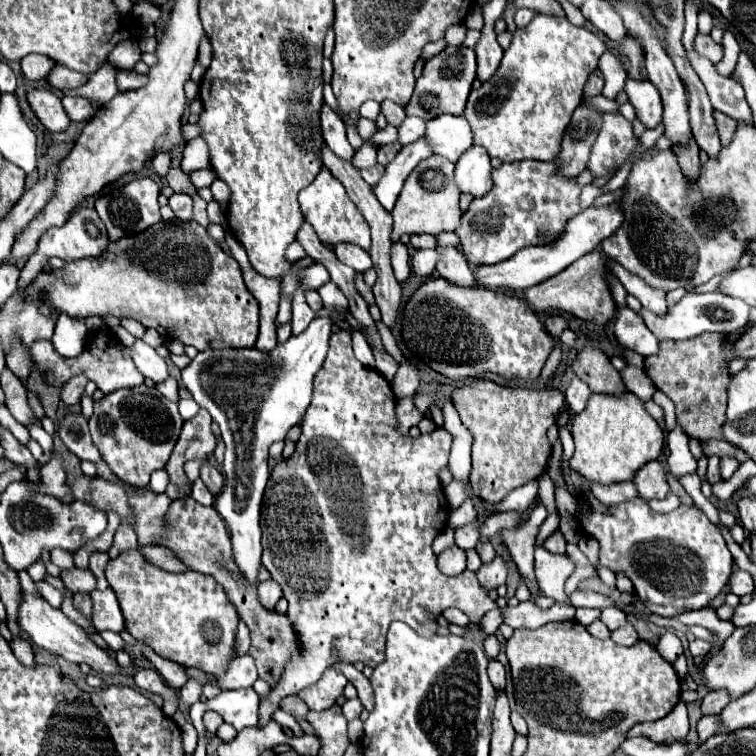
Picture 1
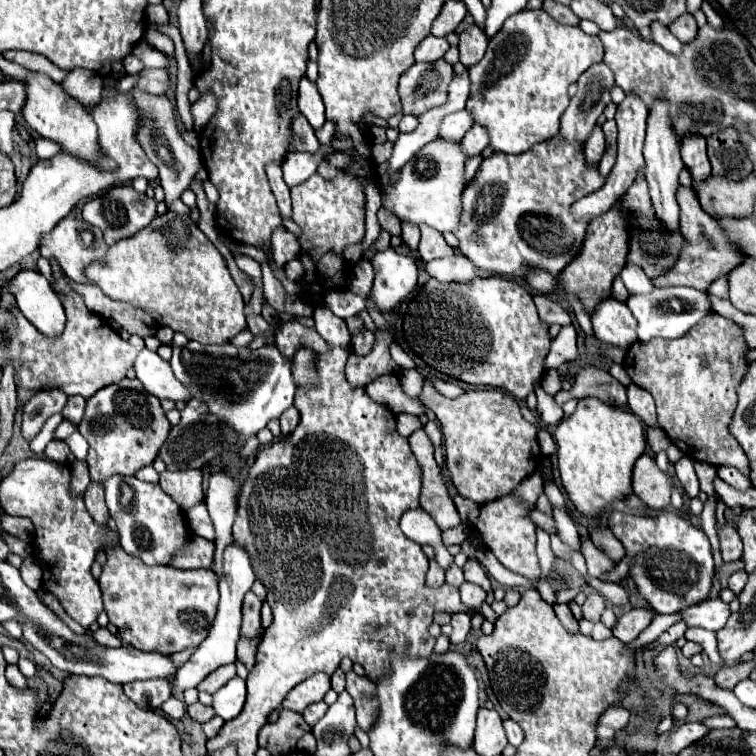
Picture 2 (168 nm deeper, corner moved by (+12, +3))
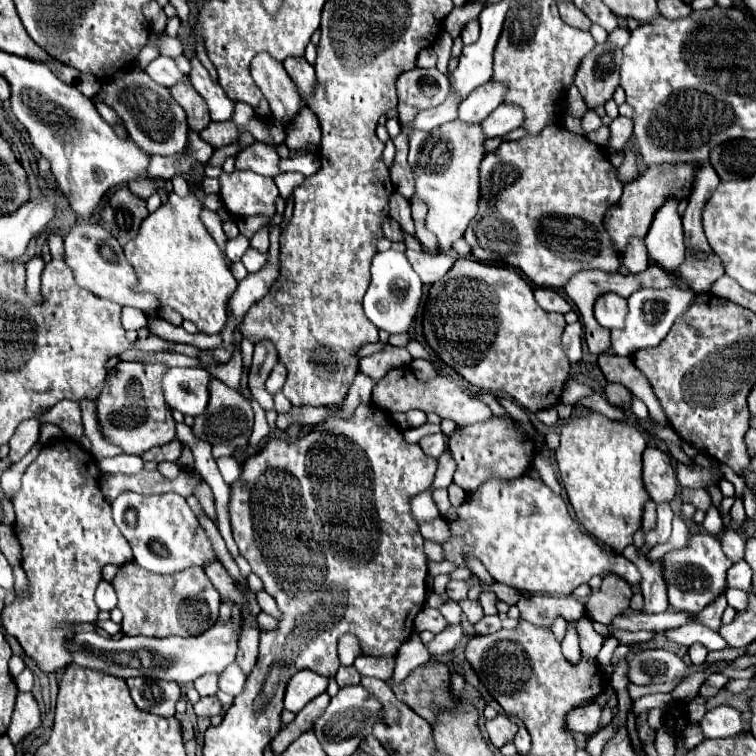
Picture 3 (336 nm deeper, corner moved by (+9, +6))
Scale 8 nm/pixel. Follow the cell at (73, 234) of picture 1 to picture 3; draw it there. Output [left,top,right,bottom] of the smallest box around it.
[65,223,159,311]

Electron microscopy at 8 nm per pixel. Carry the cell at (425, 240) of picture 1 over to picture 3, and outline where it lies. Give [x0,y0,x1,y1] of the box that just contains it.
[389,193,413,235]

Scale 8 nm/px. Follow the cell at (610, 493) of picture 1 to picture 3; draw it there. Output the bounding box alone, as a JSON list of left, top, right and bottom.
[643,499,657,531]

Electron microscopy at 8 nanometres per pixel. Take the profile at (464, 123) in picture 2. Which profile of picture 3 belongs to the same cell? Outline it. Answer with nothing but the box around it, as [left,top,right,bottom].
[457,81,503,123]

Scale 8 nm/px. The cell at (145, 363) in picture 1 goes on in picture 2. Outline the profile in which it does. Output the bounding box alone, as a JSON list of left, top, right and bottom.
[134,350,192,402]

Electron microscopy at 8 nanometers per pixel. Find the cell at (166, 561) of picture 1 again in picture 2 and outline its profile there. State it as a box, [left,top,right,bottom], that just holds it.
[172,536,214,568]

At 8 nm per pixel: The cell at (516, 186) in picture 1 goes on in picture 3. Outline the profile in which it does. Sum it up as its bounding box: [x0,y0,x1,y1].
[465,125,623,287]

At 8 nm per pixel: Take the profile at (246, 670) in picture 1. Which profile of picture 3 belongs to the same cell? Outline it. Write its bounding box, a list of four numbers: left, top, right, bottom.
[195,673,219,697]

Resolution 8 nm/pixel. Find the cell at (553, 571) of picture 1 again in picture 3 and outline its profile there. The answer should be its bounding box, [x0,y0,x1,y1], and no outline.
[563,621,579,661]

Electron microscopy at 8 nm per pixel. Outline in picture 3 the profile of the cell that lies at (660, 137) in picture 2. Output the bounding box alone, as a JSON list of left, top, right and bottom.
[645,197,685,267]

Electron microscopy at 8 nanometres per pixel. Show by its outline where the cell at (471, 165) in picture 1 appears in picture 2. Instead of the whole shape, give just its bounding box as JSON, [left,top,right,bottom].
[462,126,488,156]

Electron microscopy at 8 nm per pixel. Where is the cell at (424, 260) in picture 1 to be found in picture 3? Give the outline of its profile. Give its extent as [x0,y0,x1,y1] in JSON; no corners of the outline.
[363,249,421,333]

